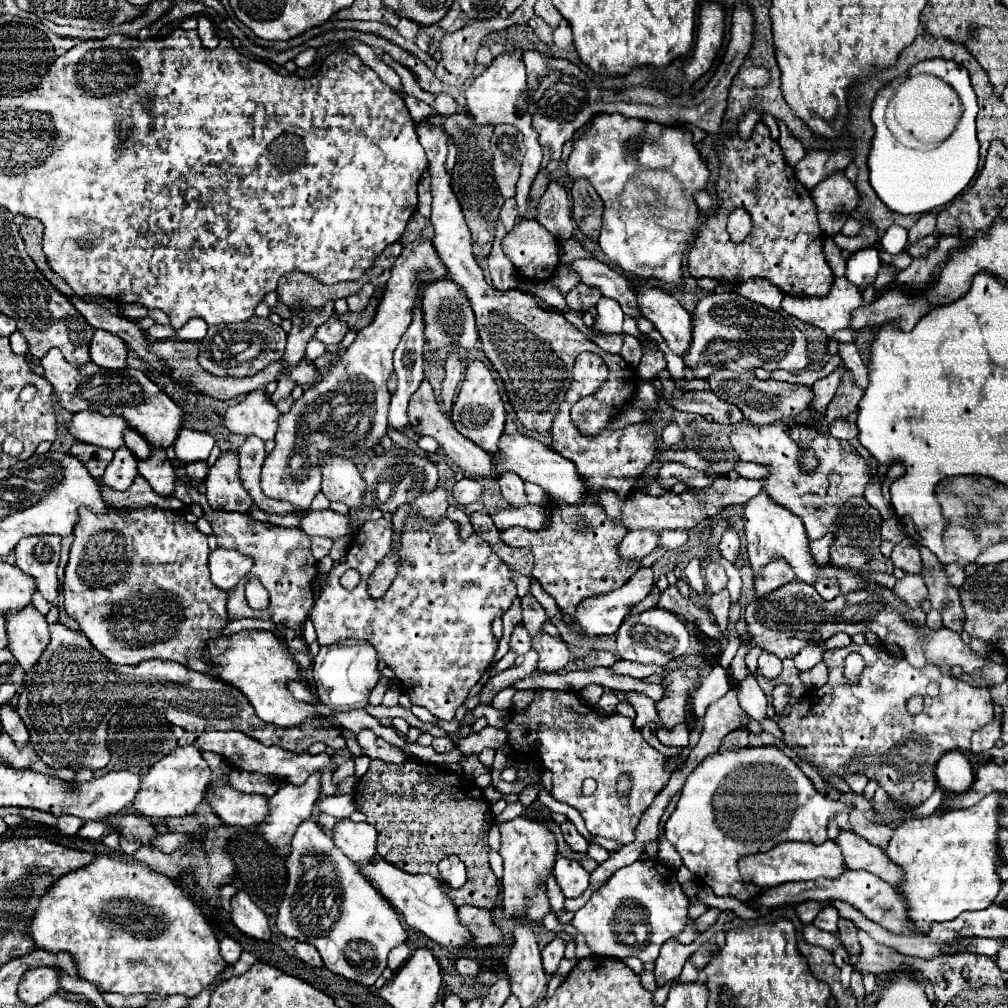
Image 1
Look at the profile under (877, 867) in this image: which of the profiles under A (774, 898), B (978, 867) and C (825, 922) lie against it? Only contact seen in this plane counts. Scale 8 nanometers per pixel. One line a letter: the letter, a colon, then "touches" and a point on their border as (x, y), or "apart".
A: touches (874, 875)
B: touches (896, 865)
C: apart

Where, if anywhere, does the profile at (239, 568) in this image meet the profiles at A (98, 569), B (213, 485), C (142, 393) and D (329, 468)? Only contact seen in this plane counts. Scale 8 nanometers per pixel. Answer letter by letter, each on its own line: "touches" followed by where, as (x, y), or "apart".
A: touches (210, 576)
B: apart
C: apart
D: apart

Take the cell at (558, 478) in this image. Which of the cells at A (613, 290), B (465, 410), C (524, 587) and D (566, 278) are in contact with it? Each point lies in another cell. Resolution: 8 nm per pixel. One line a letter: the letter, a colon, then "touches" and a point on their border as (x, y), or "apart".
A: apart
B: touches (498, 444)
C: apart
D: apart

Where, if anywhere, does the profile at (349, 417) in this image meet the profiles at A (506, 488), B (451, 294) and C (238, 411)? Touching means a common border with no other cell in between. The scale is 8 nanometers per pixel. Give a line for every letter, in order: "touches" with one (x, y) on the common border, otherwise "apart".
A: apart
B: touches (429, 284)
C: touches (277, 426)

